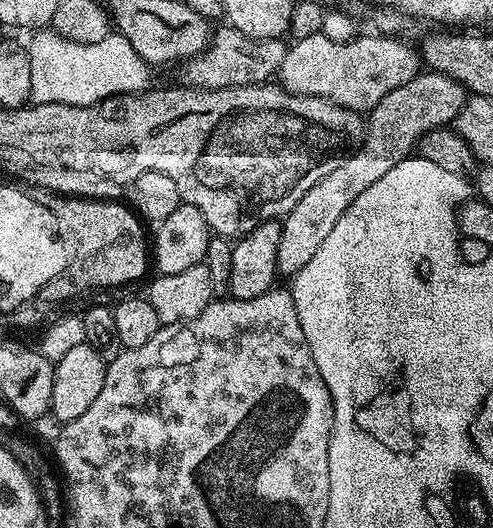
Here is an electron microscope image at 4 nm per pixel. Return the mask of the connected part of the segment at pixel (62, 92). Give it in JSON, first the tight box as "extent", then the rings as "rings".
{"extent":[27,29,151,107],"rings":[[[48,29],[35,35],[27,46],[32,73],[30,98],[34,103],[87,107],[102,99],[111,99],[113,95],[141,93],[151,86],[151,68],[120,34],[108,34],[103,40],[90,45],[68,41]]]}

